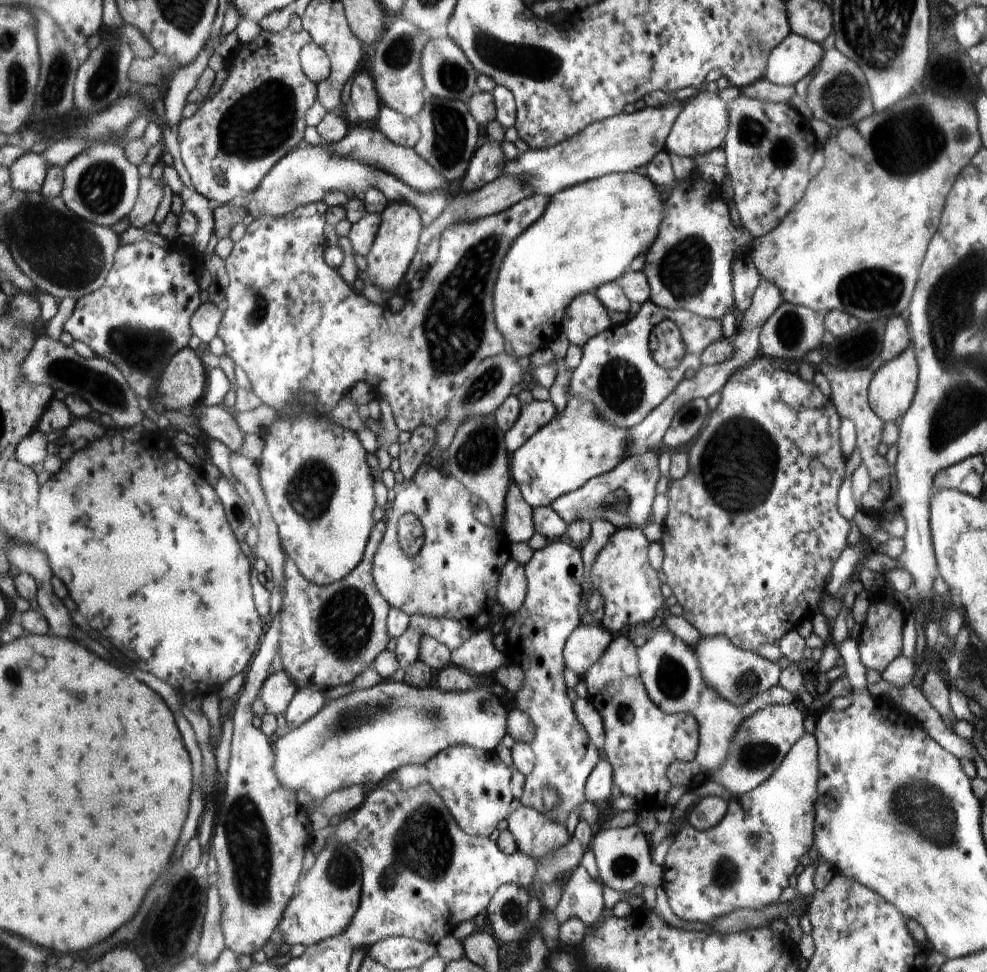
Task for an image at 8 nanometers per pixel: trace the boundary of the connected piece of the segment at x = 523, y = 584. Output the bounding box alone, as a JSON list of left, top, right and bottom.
[497,560,529,616]

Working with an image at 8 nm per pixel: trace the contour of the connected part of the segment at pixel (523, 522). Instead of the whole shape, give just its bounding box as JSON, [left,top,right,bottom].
[503,482,537,544]

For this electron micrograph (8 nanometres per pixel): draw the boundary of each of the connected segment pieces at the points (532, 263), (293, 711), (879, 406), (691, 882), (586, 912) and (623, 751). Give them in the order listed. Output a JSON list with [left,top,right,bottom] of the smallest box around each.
[[495,172,667,358],[285,686,327,730],[867,346,917,424],[661,734,817,924],[553,866,603,926],[581,634,699,812]]

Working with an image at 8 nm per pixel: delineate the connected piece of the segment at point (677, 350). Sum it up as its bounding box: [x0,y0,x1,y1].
[649,318,685,370]

